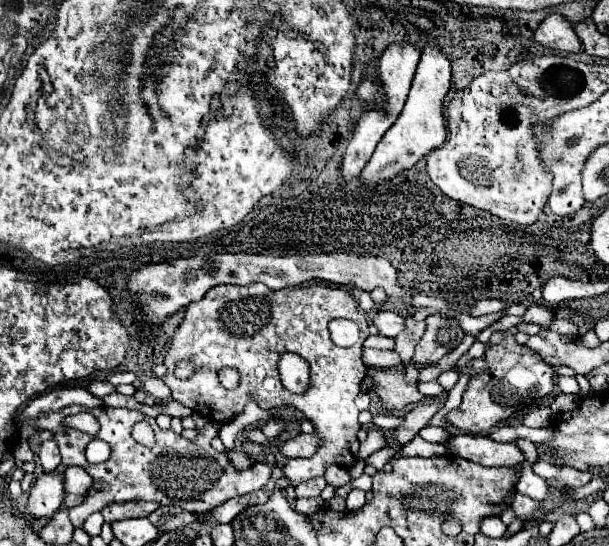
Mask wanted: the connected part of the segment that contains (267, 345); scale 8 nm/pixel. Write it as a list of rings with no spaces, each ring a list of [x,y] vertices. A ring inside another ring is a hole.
[[[262,283],[246,287],[216,285],[200,301],[186,307],[184,321],[180,323],[168,353],[164,357],[167,373],[162,377],[172,389],[172,399],[206,415],[214,421],[230,421],[240,415],[248,401],[258,403],[262,409],[292,405],[304,413],[314,425],[314,433],[322,439],[318,453],[308,459],[290,459],[282,468],[290,485],[304,483],[312,477],[324,475],[330,463],[352,467],[358,459],[358,407],[354,405],[360,393],[360,381],[366,375],[362,363],[362,341],[370,335],[366,315],[358,309],[354,297],[346,289],[332,289],[326,285],[298,285],[290,289],[272,291]],[[336,317],[352,319],[360,325],[362,335],[354,347],[336,347],[328,333],[328,323]],[[284,353],[298,353],[310,363],[310,389],[304,395],[294,395],[282,387],[278,375],[278,359]],[[190,359],[196,367],[188,381],[174,377],[176,361]],[[220,367],[236,367],[242,381],[235,390],[227,390],[218,381]]]

